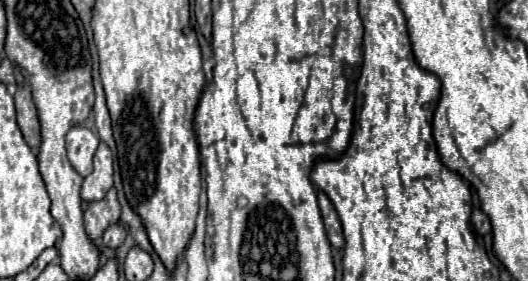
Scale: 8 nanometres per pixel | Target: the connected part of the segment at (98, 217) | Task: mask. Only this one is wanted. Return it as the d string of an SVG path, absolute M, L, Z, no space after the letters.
M110 189L102 201L90 203L84 213L84 227L92 241L100 239L104 231L120 221L120 205L116 199L116 189Z

